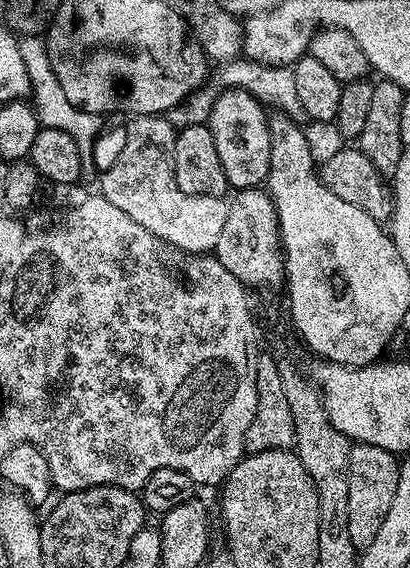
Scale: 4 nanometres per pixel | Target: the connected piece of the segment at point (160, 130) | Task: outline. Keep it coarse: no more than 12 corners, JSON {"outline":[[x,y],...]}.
{"outline":[[131,120],[99,194],[161,244],[215,252],[229,200],[178,189],[177,128]]}

